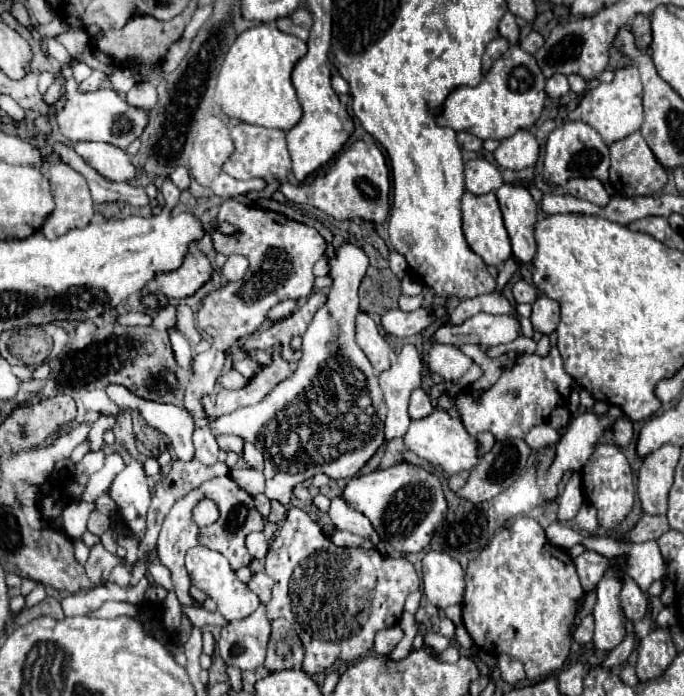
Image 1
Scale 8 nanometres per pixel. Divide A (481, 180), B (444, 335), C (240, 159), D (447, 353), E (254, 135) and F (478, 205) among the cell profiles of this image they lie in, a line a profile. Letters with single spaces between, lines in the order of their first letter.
A
B
C E
D
F

